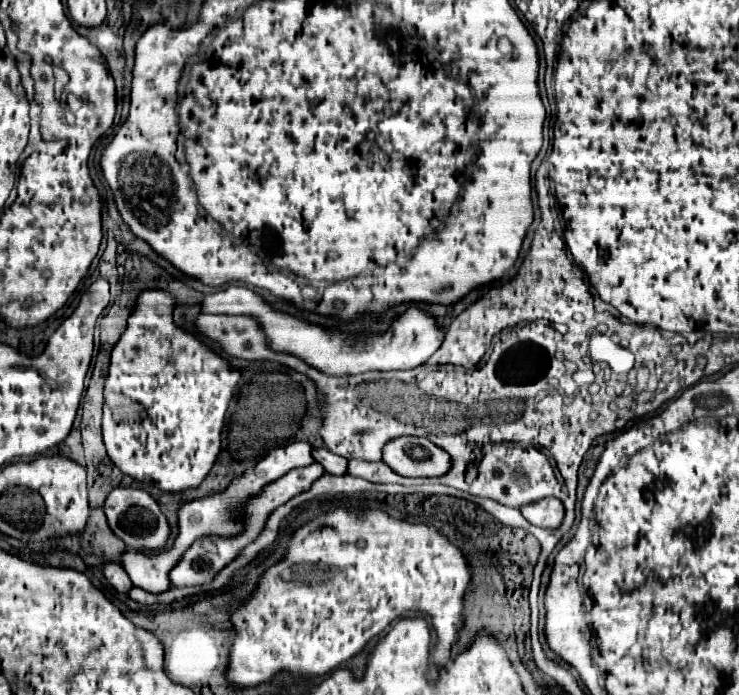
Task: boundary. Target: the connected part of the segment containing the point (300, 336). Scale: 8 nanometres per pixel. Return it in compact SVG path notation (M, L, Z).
M229 286L227 290L221 290L217 294L207 296L201 302L201 312L209 314L249 314L259 322L259 330L263 330L265 342L271 350L279 350L285 354L291 354L299 360L303 360L307 366L327 374L327 376L355 376L369 370L409 370L417 368L419 364L427 362L431 354L441 346L443 332L435 326L431 316L427 316L417 306L411 306L389 332L373 338L367 342L349 342L347 336L337 332L327 332L317 326L309 326L303 320L277 312L269 304L263 302L261 296L257 296L253 290L243 286Z

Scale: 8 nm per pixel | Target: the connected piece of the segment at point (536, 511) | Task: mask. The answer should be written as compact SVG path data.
M543 498L539 502L531 502L519 508L521 514L535 526L541 528L557 528L563 520L563 504L559 498Z

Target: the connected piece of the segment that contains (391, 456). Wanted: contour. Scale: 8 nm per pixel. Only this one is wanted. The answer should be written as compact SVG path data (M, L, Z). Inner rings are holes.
M403 436L383 446L383 462L401 476L441 476L449 470L449 454L427 438Z

